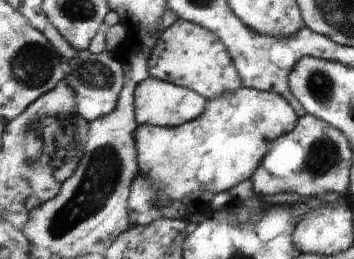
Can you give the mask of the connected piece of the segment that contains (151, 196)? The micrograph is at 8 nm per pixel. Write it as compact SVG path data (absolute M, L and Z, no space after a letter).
M242 86L235 92L225 92L208 100L204 114L175 128L142 124L137 130L137 148L140 153L141 172L131 186L129 218L131 224L148 227L159 219L183 219L210 205L216 194L227 192L243 180L249 180L260 168L276 139L291 132L299 122L299 114L279 94Z

